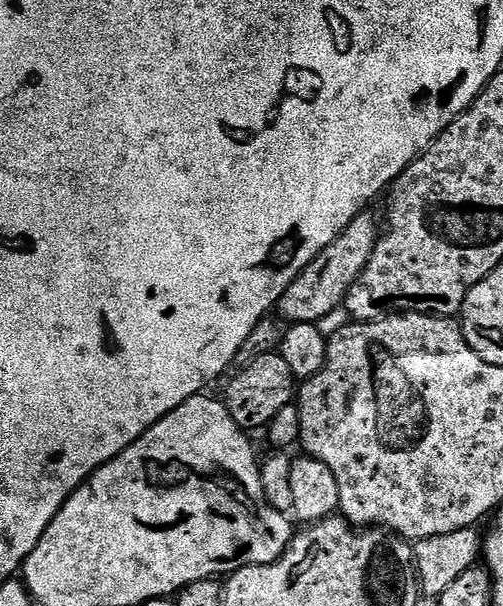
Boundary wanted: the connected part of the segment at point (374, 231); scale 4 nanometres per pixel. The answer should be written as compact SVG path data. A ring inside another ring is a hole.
M365 212L359 214L359 216L292 281L290 288L286 288L286 292L282 292L278 303L278 314L285 323L315 322L318 324L322 320L322 316L327 316L329 312L334 312L334 308L343 306L346 299L348 299L350 288L354 288L358 276L362 276L362 272L374 252L376 241L379 240L382 233L381 223L376 223L376 218L371 213L372 212Z

